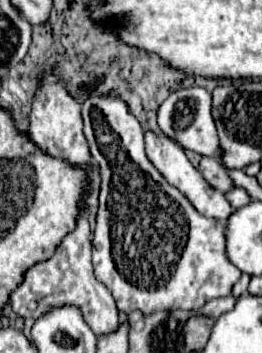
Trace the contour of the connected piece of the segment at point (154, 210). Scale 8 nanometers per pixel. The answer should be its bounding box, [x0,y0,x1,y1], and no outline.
[83,97,241,315]

